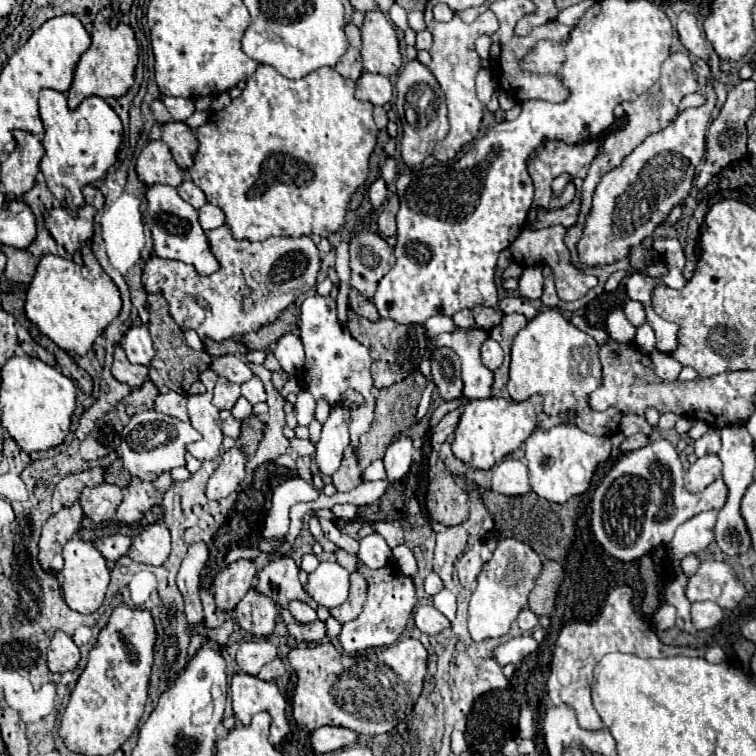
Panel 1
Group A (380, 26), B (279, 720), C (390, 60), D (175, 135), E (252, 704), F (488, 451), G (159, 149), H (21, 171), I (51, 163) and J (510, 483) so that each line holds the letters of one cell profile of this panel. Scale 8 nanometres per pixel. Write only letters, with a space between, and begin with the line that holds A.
A C
B E
D
F
G
H
I
J

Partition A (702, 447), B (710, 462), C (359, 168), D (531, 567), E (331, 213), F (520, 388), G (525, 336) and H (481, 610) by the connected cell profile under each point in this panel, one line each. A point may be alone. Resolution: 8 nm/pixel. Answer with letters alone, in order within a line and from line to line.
A
B
C E
D H
F G

